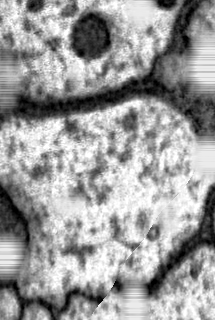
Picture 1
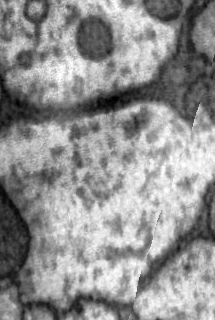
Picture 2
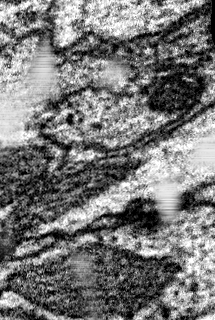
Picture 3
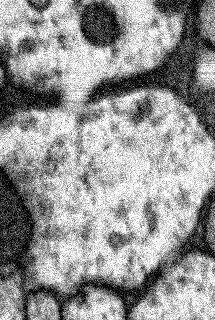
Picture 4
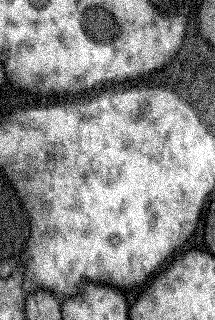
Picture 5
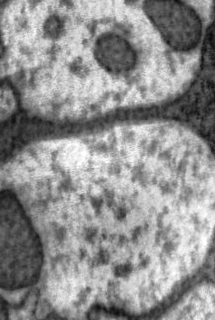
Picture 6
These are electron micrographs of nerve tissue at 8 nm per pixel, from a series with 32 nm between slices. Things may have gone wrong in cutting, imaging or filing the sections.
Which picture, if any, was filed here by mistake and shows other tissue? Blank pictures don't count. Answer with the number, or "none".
3

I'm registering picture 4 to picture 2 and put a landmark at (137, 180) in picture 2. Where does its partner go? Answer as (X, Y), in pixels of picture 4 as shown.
(141, 167)

